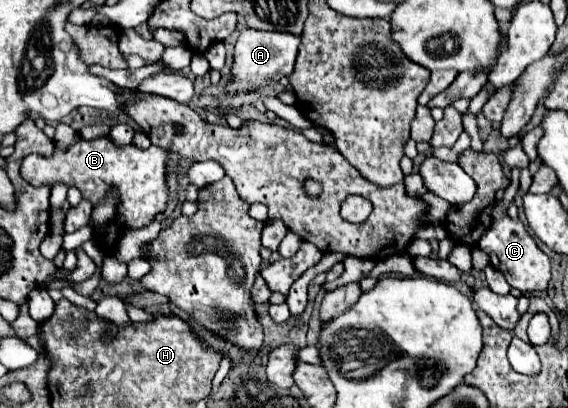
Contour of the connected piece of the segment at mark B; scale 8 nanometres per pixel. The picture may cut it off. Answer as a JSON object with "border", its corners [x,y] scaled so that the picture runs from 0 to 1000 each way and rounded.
{"border":[[[195,333],[167,338],[167,343],[136,343],[118,368],[97,363],[90,382],[51,377],[40,387],[37,431],[55,456],[86,456],[114,451],[132,456],[150,490],[171,505],[199,461],[206,461],[206,515],[202,529],[178,559],[164,564],[164,593],[178,613],[199,613],[224,559],[252,559],[273,539],[276,525],[290,520],[298,490],[294,461],[294,382],[298,368],[280,358],[241,363],[234,353],[206,358]]]}

